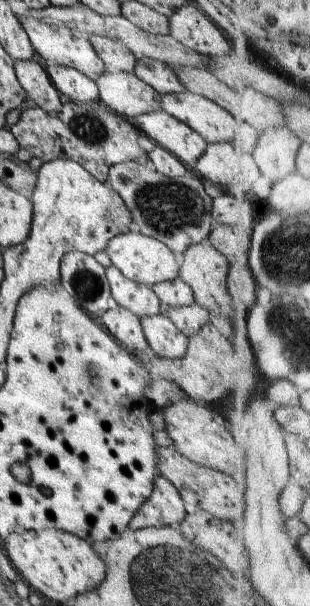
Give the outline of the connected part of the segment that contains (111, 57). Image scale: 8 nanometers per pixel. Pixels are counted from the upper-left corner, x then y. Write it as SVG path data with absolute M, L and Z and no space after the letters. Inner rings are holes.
M96 34L87 35L98 57L105 63L106 71L122 70L134 72L137 59L135 55L118 40Z

